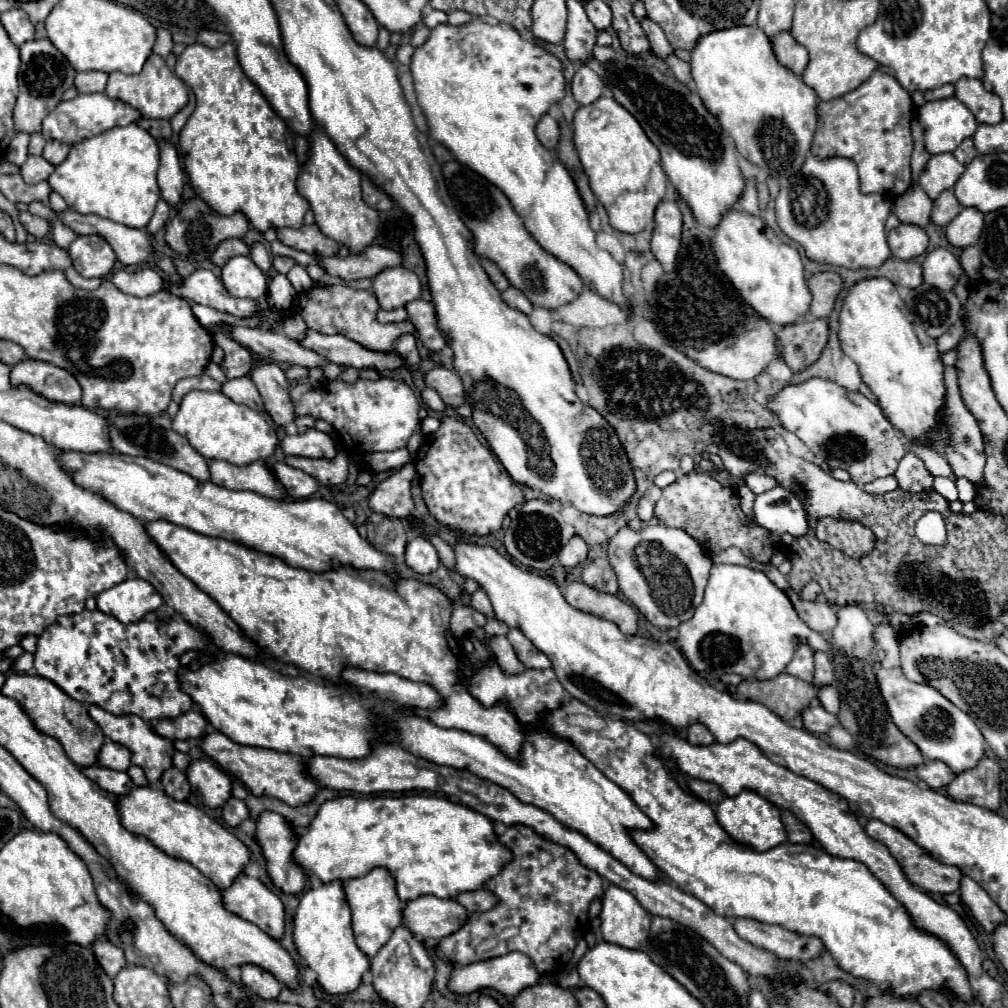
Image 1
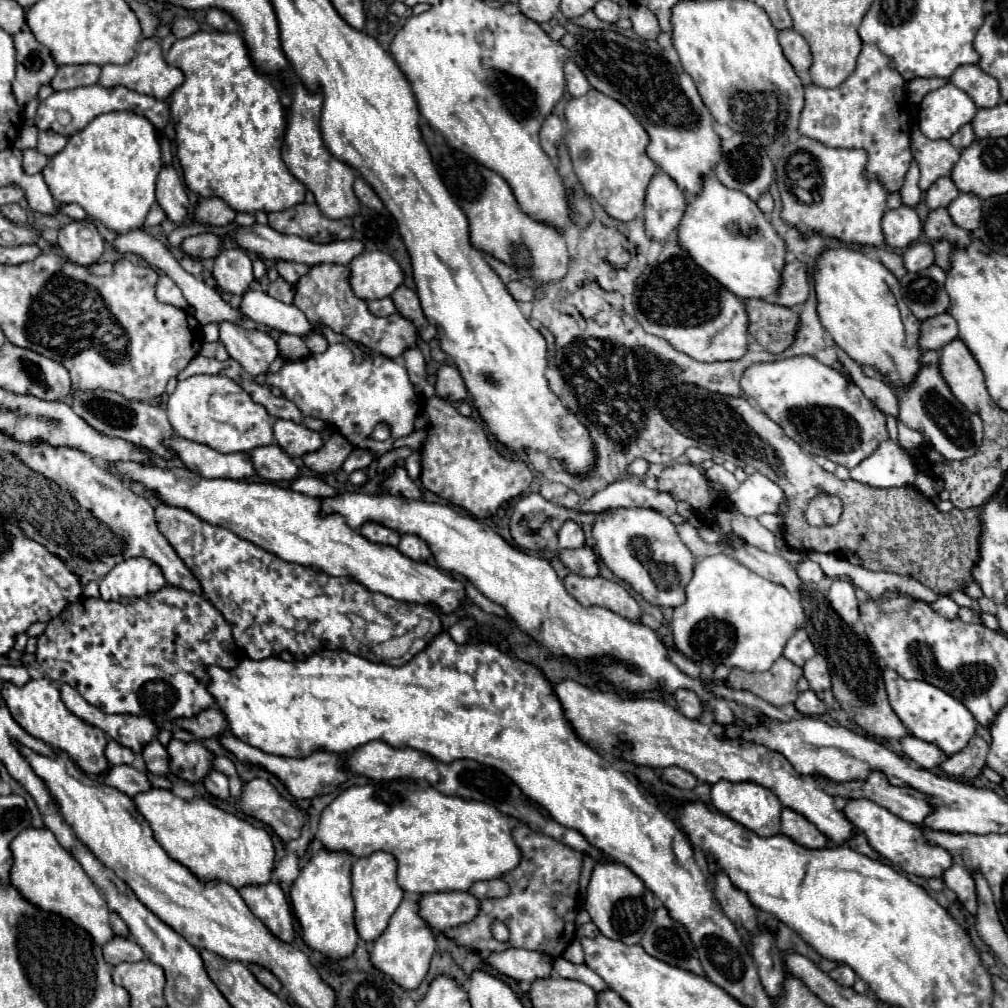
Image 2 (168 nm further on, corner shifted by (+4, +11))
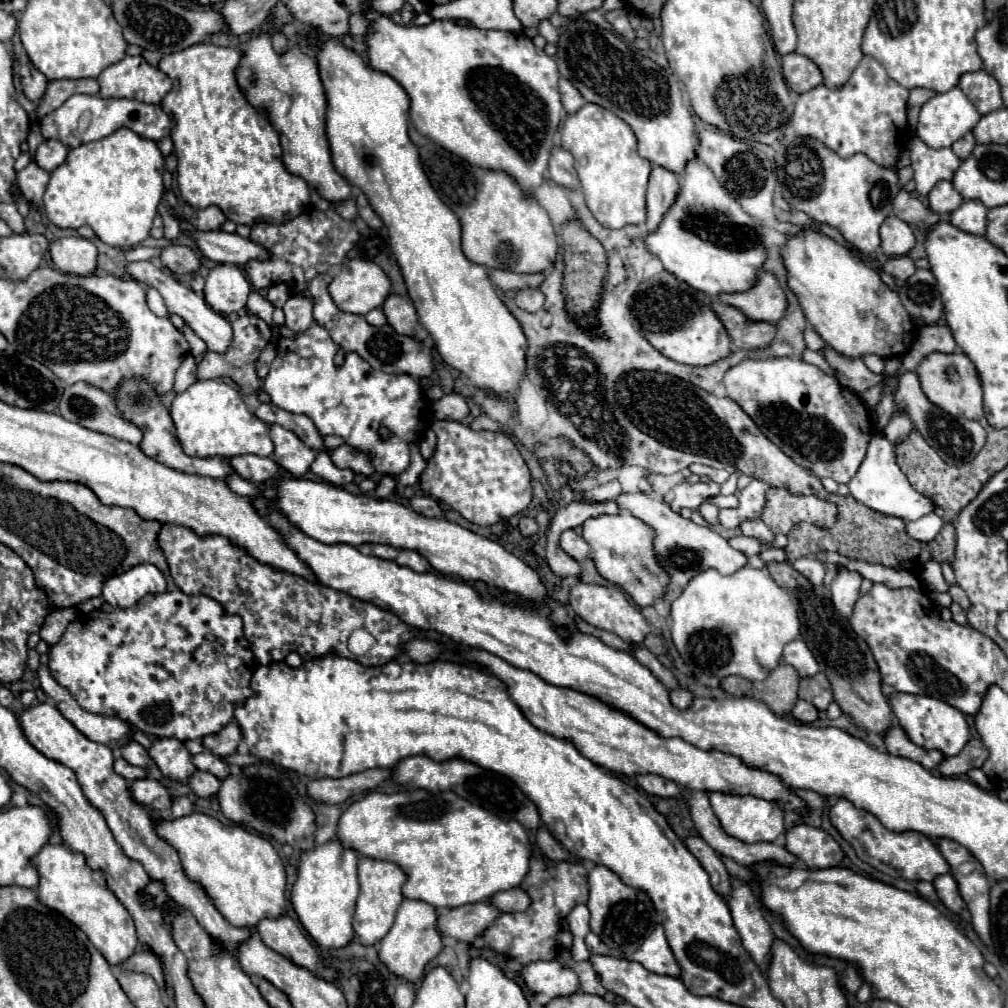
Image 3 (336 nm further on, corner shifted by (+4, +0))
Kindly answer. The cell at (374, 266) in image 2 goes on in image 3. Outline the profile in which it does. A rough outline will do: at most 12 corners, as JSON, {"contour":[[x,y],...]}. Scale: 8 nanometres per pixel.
{"contour":[[348,260],[328,292],[342,312],[368,314],[390,294],[370,260]]}

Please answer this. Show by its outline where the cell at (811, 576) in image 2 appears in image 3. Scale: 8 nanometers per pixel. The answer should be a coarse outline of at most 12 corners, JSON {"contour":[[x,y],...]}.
{"contour":[[814,556],[792,564],[814,586],[822,586],[824,564]]}

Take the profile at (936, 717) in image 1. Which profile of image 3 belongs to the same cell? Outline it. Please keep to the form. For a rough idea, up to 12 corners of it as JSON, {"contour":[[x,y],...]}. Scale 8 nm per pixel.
{"contour":[[894,692],[908,738],[956,756],[970,740],[964,714],[930,696]]}

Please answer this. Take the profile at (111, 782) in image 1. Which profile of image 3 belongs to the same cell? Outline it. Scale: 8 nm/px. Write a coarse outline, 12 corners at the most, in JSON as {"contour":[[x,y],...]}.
{"contour":[[154,778],[134,780],[132,796],[152,810],[168,812],[172,796]]}

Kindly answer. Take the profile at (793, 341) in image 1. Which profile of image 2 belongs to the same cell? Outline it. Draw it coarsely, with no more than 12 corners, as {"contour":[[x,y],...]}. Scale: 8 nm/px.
{"contour":[[746,299],[748,331],[780,355],[794,343],[798,311]]}

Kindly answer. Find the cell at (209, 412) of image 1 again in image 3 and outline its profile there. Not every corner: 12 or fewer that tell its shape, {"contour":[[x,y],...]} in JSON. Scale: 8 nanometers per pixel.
{"contour":[[218,380],[170,414],[188,456],[272,456],[266,422]]}

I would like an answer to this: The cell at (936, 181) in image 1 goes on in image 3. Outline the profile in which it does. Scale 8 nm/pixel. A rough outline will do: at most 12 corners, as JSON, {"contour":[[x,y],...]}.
{"contour":[[912,138],[916,192],[952,180],[960,158],[950,148],[928,148]]}

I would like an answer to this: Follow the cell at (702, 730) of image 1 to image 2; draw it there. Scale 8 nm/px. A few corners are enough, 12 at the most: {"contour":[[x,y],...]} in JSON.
{"contour":[[680,689],[674,699],[678,711],[688,719],[702,717],[696,693]]}

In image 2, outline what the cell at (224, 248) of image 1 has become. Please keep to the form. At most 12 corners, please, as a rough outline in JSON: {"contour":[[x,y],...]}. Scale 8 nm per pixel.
{"contour":[[216,233],[184,239],[182,249],[196,259],[214,259],[222,249]]}

